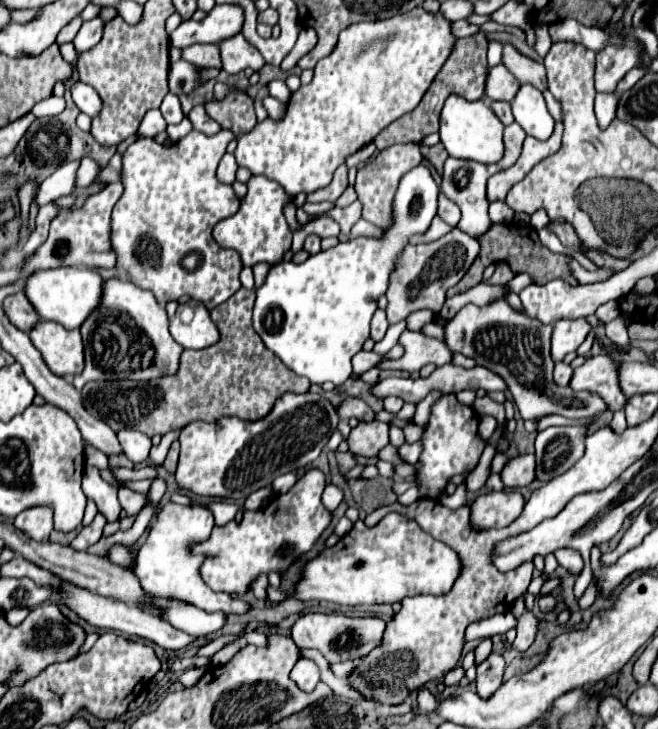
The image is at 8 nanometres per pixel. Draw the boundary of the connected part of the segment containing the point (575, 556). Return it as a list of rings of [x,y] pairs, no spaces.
[[[560,548],[560,550],[554,552],[554,556],[556,556],[558,564],[564,566],[564,568],[566,568],[568,572],[572,572],[572,574],[580,574],[582,568],[584,568],[584,560],[582,560],[580,552],[576,552],[576,550]]]

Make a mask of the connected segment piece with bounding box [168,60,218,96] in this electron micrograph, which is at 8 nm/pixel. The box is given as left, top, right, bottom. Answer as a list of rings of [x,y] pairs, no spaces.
[[[178,60],[178,62],[170,64],[168,86],[170,86],[170,92],[180,96],[180,94],[192,92],[200,84],[216,78],[216,74],[218,74],[218,70],[198,70],[194,64]]]

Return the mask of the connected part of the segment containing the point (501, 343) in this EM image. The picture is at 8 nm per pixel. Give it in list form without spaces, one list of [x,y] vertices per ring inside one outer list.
[[[492,300],[486,306],[476,306],[476,304],[466,304],[454,318],[450,318],[444,324],[444,344],[452,352],[460,352],[468,358],[474,358],[478,366],[484,366],[492,372],[496,372],[508,386],[514,404],[520,410],[520,416],[524,420],[540,418],[540,416],[550,416],[550,414],[560,414],[564,418],[588,418],[588,416],[598,416],[606,410],[606,402],[594,392],[574,392],[570,386],[560,388],[552,380],[552,360],[550,360],[550,334],[552,326],[550,324],[540,324],[540,320],[526,316],[524,312],[514,310],[506,300]]]

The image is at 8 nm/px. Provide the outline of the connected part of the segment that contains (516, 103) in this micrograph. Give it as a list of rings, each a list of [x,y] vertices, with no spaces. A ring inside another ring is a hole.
[[[520,84],[518,94],[510,102],[514,120],[526,130],[526,134],[546,140],[554,130],[554,118],[550,116],[544,96],[532,84]]]

